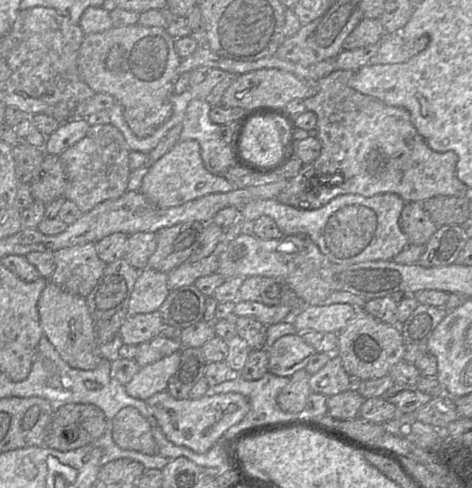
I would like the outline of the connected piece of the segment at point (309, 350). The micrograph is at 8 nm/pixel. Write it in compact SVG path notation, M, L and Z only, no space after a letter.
M299 333L280 337L267 350L268 372L281 377L291 377L298 370L305 369L309 361L318 353Z

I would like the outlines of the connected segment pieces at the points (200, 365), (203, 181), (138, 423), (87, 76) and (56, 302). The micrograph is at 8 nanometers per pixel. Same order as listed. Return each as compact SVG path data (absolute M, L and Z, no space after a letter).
M181 348L180 364L169 379L167 392L175 399L188 398L190 390L204 377L208 364L201 348Z
M197 141L177 142L166 154L150 164L143 175L140 192L160 208L170 208L213 193L226 193L236 189L223 175L210 173L204 166Z
M135 408L121 409L110 423L117 446L147 455L159 455L149 421Z
M138 23L85 34L78 51L78 68L82 79L96 93L113 96L123 108L123 116L132 132L139 138L153 134L172 114L170 96L174 93L177 67L181 58L175 51L175 39L163 27L142 26Z
M47 282L38 300L38 313L43 334L71 368L94 370L102 357L98 351L93 321L85 298L69 293Z

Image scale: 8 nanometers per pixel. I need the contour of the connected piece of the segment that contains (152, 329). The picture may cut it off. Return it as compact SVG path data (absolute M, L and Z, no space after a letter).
M159 311L127 316L119 329L119 336L124 344L138 346L161 335L163 324Z

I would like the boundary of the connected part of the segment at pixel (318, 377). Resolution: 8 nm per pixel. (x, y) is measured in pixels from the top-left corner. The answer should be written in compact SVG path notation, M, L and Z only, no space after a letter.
M332 354L326 365L311 375L309 385L312 392L330 397L351 389L354 380L345 371L341 359Z

